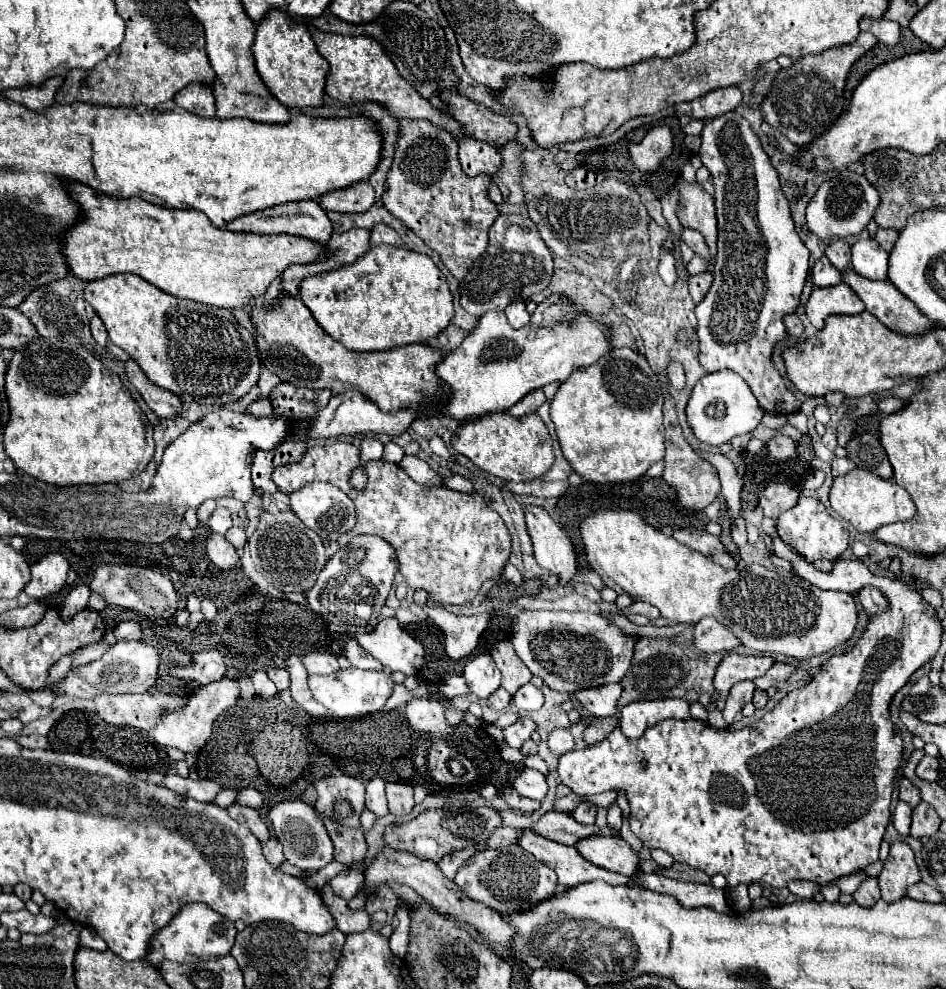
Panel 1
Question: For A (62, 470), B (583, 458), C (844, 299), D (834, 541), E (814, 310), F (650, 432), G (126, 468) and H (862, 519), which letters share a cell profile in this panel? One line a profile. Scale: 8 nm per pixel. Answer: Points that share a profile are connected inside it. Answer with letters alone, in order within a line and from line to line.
A G
B F
C E
D
H

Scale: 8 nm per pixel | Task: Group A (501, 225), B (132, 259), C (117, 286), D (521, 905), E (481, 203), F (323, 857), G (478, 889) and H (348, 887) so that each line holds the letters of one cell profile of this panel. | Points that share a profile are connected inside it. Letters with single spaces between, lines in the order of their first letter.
A
B
C
D G
E
F
H

